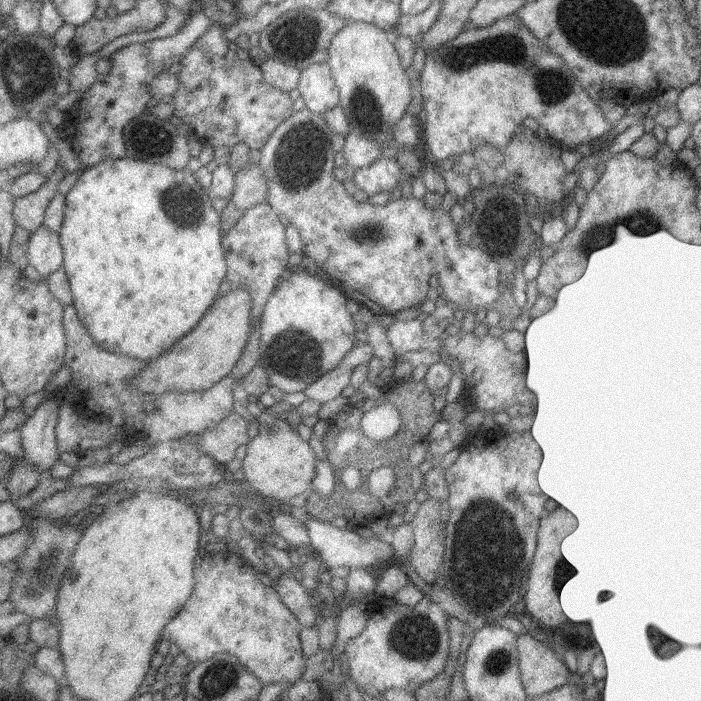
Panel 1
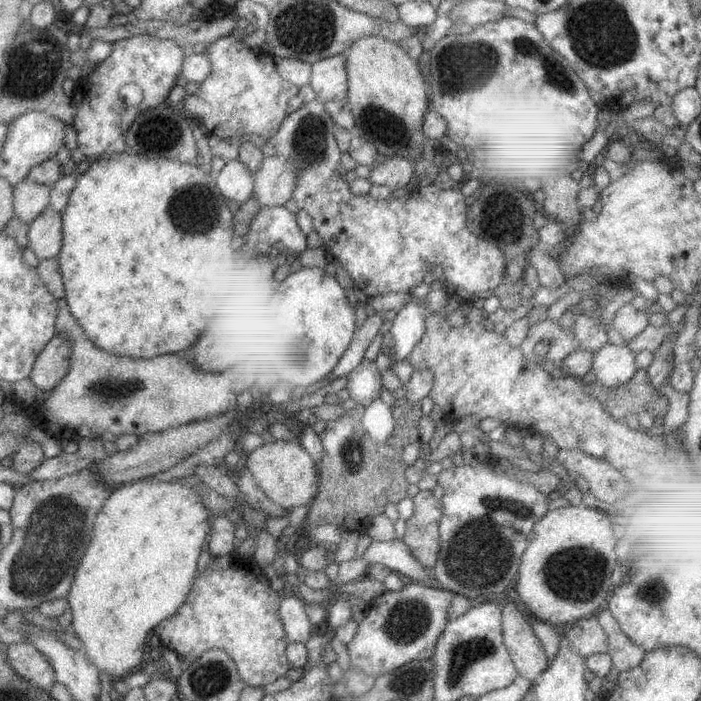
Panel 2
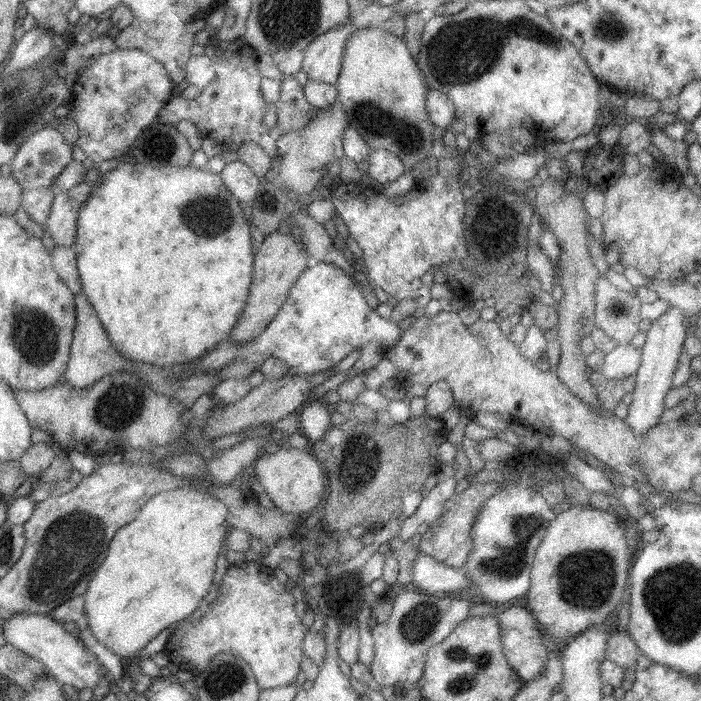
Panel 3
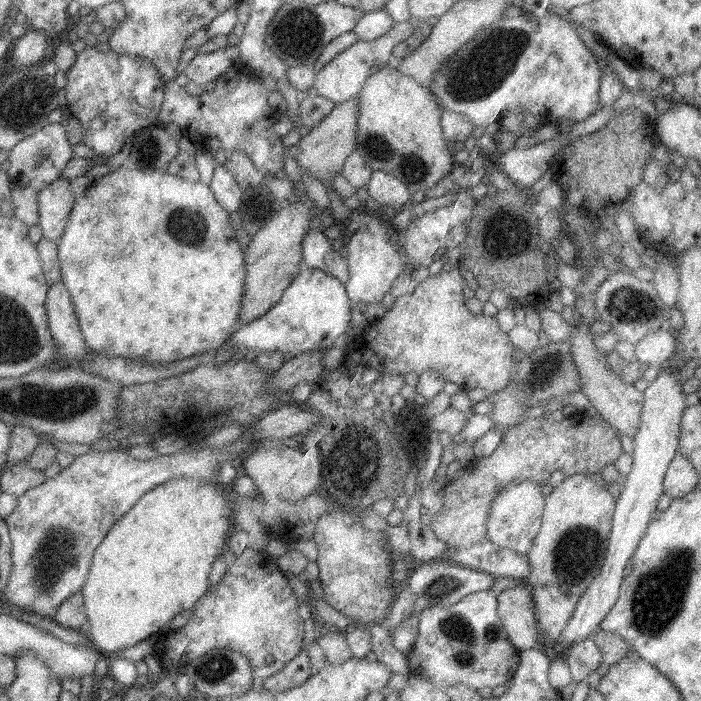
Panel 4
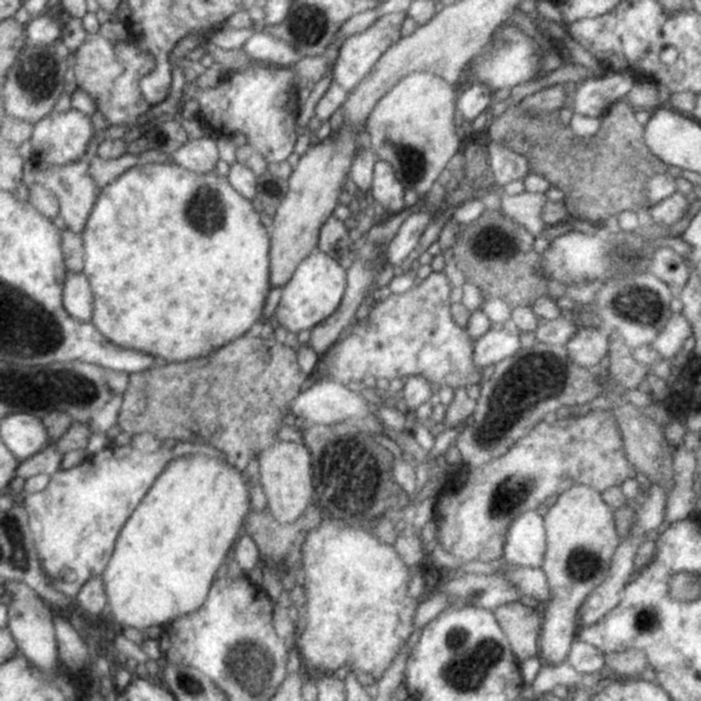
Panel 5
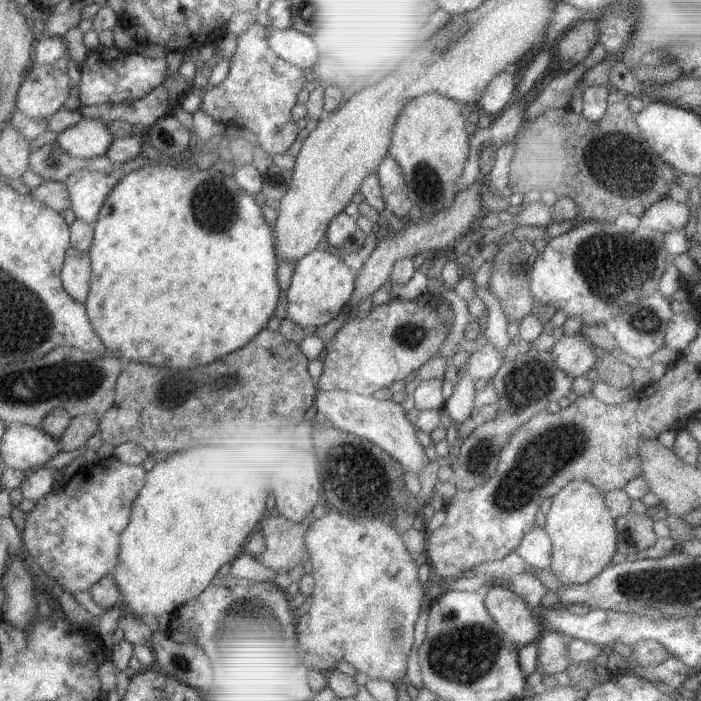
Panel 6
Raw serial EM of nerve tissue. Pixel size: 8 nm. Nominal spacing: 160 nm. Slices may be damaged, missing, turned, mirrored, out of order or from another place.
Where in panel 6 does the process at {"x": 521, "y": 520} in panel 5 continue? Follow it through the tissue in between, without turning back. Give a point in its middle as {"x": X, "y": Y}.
{"x": 535, "y": 549}

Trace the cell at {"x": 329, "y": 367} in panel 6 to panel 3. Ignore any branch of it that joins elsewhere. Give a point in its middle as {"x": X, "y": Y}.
{"x": 488, "y": 374}

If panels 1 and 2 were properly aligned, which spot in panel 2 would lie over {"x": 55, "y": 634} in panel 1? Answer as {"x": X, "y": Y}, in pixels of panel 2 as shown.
{"x": 57, "y": 617}

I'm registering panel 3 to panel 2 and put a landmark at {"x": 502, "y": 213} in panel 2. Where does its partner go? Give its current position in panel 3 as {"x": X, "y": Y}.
{"x": 496, "y": 212}

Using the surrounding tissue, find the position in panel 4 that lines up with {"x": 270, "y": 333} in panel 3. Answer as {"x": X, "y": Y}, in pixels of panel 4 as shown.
{"x": 255, "y": 337}

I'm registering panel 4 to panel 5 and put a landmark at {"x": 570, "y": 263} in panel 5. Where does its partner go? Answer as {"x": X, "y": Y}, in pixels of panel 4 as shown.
{"x": 574, "y": 267}

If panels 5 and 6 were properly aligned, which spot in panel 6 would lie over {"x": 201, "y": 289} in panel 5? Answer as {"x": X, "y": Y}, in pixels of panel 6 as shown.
{"x": 195, "y": 288}

